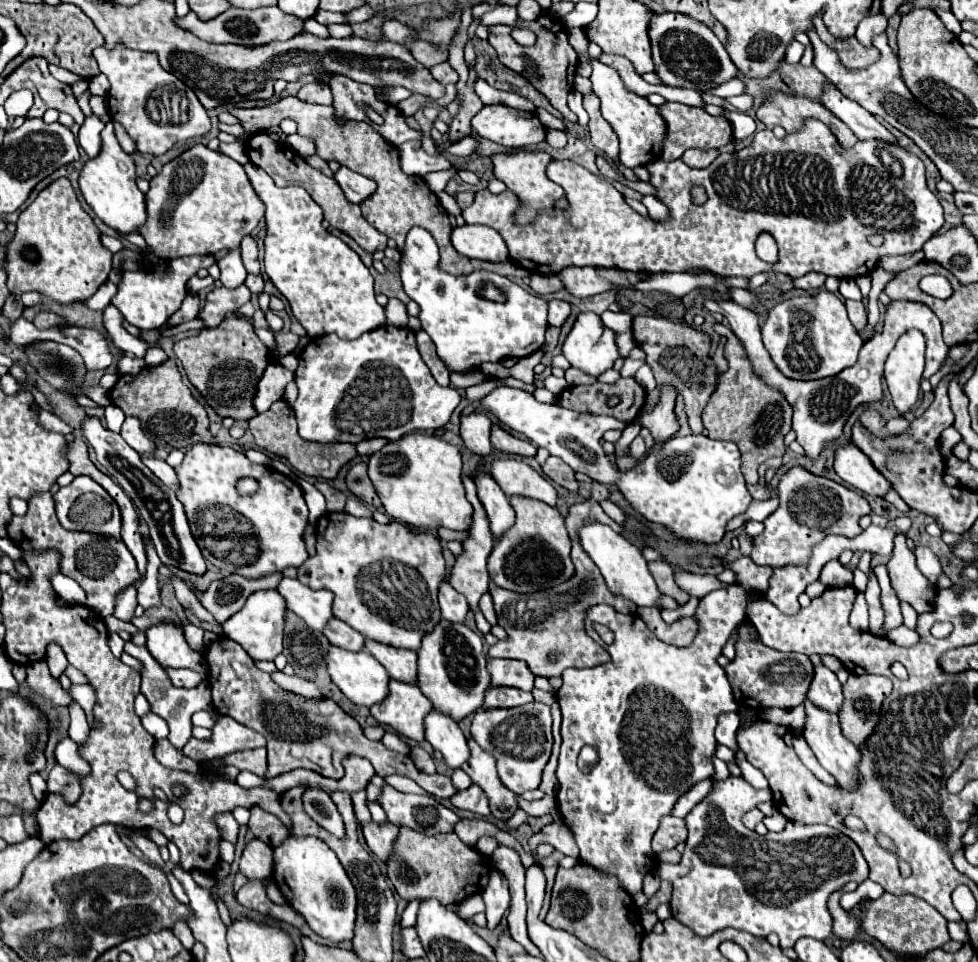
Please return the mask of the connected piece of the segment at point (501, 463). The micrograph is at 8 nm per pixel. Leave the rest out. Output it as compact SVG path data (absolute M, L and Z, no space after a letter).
M495 460L491 466L491 476L501 486L507 496L525 496L533 500L541 500L549 506L557 504L557 490L553 484L535 472L529 464L519 460Z

